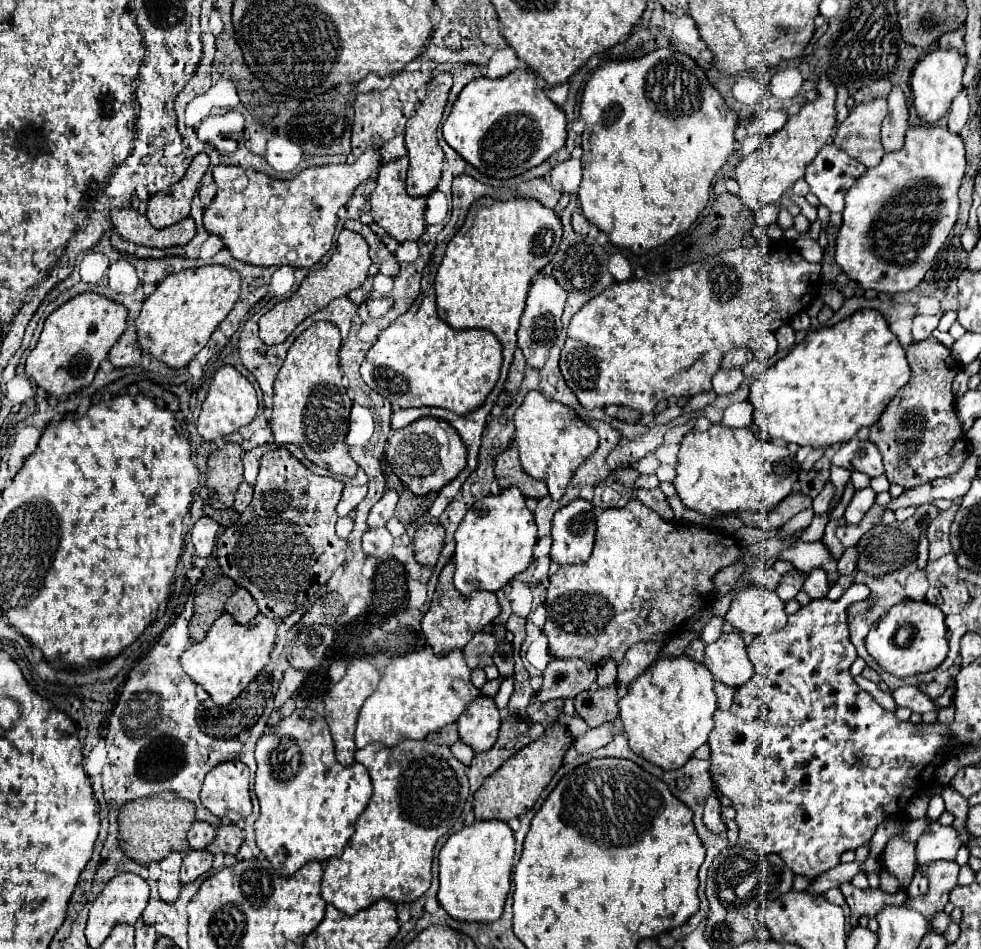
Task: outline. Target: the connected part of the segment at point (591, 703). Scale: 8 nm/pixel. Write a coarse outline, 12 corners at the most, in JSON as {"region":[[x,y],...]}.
{"region":[[618,681],[576,697],[588,727],[614,721],[628,687]]}

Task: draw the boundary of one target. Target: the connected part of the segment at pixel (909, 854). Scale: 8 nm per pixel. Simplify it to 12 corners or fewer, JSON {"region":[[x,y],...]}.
{"region":[[890,839],[882,859],[884,869],[908,889],[914,871],[916,843]]}

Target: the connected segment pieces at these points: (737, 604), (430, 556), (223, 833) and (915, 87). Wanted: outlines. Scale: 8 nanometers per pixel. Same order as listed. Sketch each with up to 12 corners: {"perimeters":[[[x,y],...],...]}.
{"perimeters":[[[752,585],[724,619],[740,633],[768,635],[786,623],[776,591]],[[424,523],[414,535],[420,565],[434,565],[444,547],[442,525]],[[222,823],[216,839],[206,847],[210,853],[236,855],[244,841],[244,829]],[[932,49],[910,85],[918,115],[940,119],[962,89],[964,55]]]}

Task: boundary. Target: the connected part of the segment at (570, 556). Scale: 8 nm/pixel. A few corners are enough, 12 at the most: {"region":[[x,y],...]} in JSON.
{"region":[[586,499],[552,521],[554,563],[584,563],[596,513]]}

